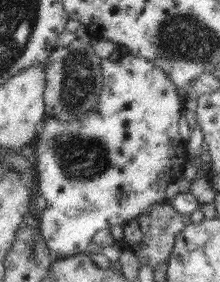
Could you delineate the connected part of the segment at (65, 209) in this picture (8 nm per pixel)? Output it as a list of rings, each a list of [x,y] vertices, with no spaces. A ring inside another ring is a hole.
[[[130,52],[117,61],[103,58],[101,69],[102,92],[95,111],[68,122],[46,115],[36,136],[36,194],[48,203],[44,210],[39,211],[39,230],[54,259],[87,252],[96,232],[111,230],[139,217],[151,204],[169,201],[166,187],[182,177],[189,162],[187,145],[178,133],[178,119],[185,109],[184,100],[170,77],[153,62]]]

